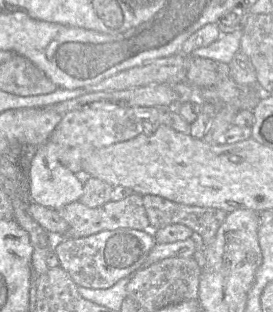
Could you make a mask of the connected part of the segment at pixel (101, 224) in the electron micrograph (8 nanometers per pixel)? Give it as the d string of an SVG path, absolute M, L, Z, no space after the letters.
M133 193L122 200L111 200L95 208L87 207L81 201L74 201L62 206L57 210L57 212L69 224L69 229L63 235L53 232L48 233L51 251L54 251L54 248L66 239L86 237L105 230L130 228L152 232L145 207L143 205L142 195L138 193Z

